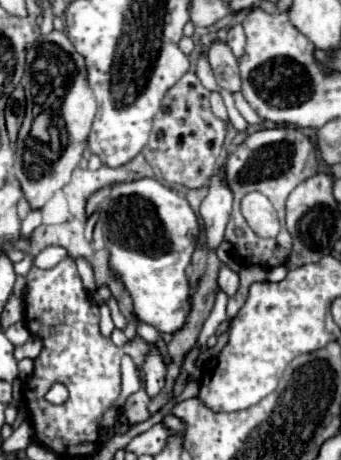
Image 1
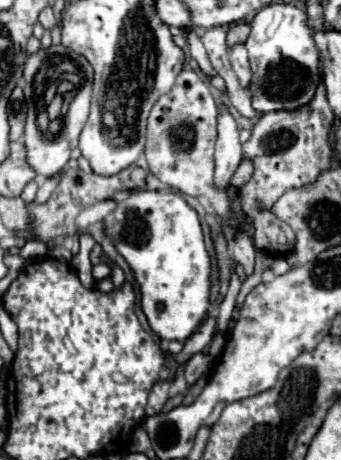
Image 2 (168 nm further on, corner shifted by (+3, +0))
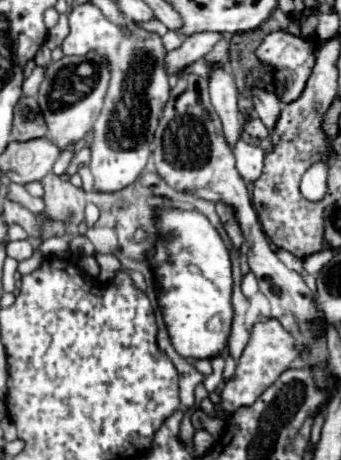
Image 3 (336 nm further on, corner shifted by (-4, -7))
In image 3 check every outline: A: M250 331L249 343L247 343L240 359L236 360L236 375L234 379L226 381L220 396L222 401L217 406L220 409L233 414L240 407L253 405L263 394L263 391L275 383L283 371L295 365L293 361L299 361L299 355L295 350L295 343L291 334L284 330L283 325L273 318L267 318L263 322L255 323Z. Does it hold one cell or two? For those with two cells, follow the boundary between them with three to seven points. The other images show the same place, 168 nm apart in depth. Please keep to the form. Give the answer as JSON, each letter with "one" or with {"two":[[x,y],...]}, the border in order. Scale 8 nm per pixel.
{"A":"one"}

